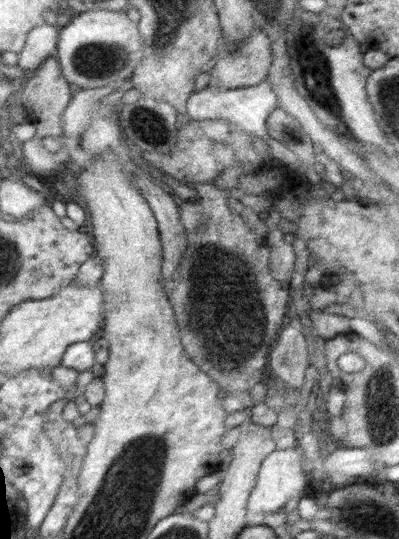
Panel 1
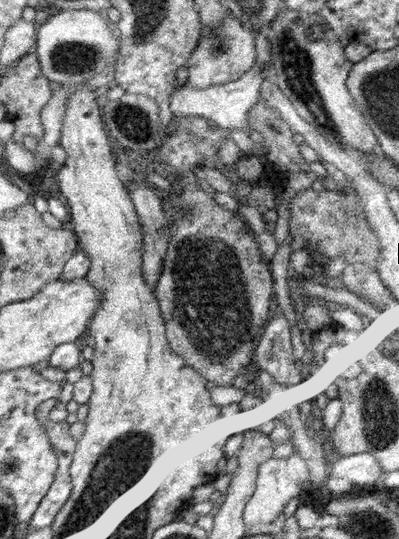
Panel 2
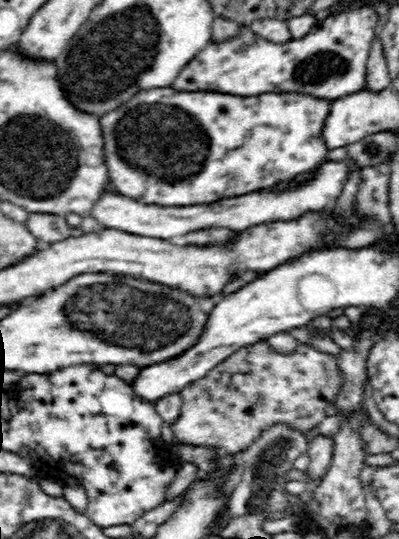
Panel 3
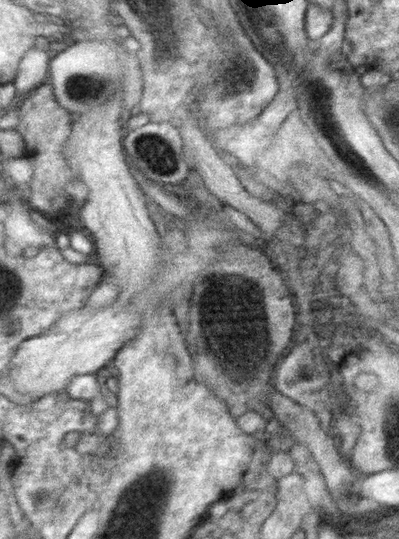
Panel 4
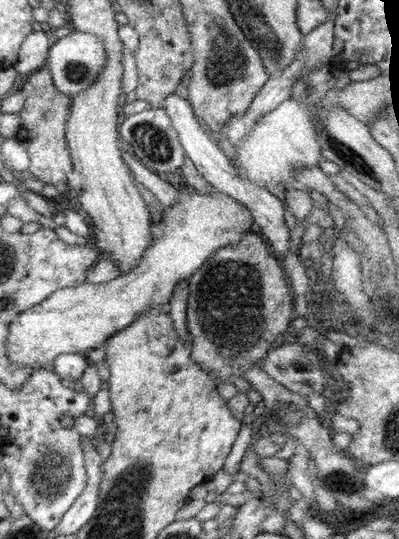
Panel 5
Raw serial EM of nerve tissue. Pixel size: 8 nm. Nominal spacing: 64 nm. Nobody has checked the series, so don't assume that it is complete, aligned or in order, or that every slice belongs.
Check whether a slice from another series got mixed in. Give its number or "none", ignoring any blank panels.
3

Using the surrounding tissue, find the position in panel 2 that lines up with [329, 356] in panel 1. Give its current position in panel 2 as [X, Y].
[315, 350]

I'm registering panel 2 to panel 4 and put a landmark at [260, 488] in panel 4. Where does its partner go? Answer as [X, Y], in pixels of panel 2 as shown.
[241, 473]

